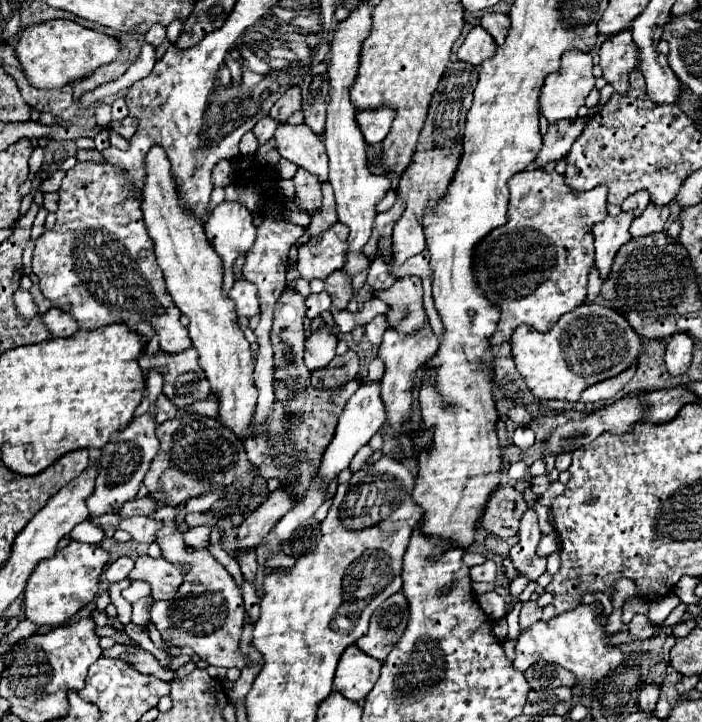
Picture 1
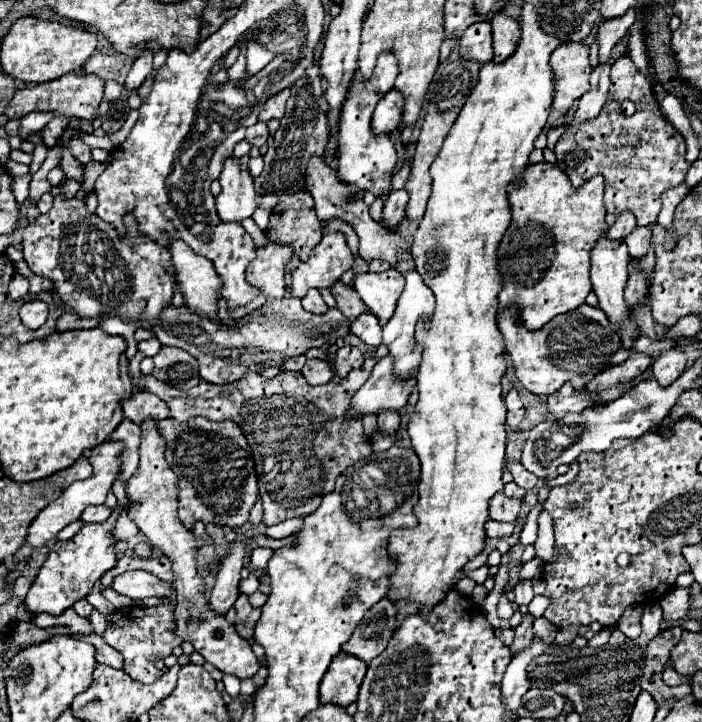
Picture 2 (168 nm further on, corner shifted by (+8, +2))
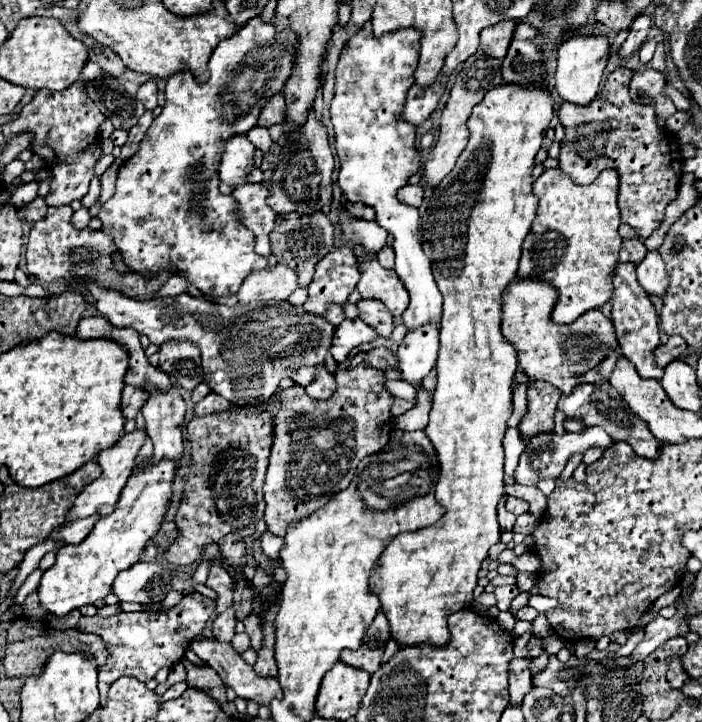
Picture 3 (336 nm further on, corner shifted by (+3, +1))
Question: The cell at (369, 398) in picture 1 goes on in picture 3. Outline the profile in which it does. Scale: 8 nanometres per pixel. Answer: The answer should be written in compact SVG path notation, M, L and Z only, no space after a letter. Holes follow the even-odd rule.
M420 328L416 332L408 332L396 352L396 370L400 372L400 380L412 384L414 388L422 386L422 380L436 364L436 356L438 328Z

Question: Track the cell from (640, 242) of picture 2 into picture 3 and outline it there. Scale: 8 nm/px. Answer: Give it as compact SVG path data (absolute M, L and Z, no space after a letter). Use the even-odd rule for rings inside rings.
M650 250L638 264L636 264L636 274L638 282L648 294L662 296L666 284L666 270L664 270L664 260L658 254L658 250Z

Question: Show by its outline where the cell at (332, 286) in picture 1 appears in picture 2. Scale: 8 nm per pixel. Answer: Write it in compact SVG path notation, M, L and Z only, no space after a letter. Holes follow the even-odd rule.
M339 281L339 283L335 283L335 285L331 287L331 293L333 293L335 301L337 301L337 309L339 309L345 317L355 319L355 317L359 317L361 313L367 313L367 305L359 299L359 295L357 295L357 291L355 291L353 287L343 285L343 283Z

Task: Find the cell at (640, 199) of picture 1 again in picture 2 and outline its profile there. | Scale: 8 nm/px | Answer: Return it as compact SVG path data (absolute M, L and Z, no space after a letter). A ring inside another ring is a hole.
M621 213L621 215L617 217L617 223L615 223L613 227L609 227L607 237L609 237L611 241L625 239L635 227L637 227L637 225L635 225L635 215L631 215L631 213Z

